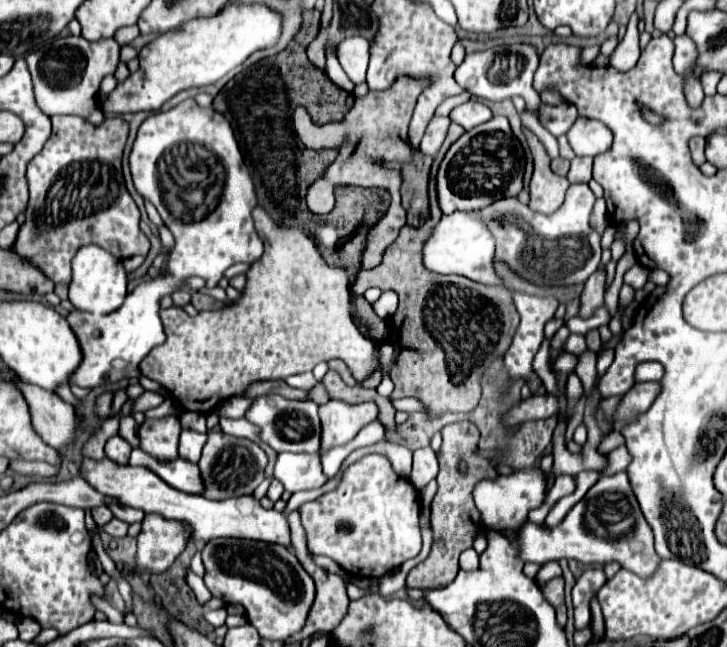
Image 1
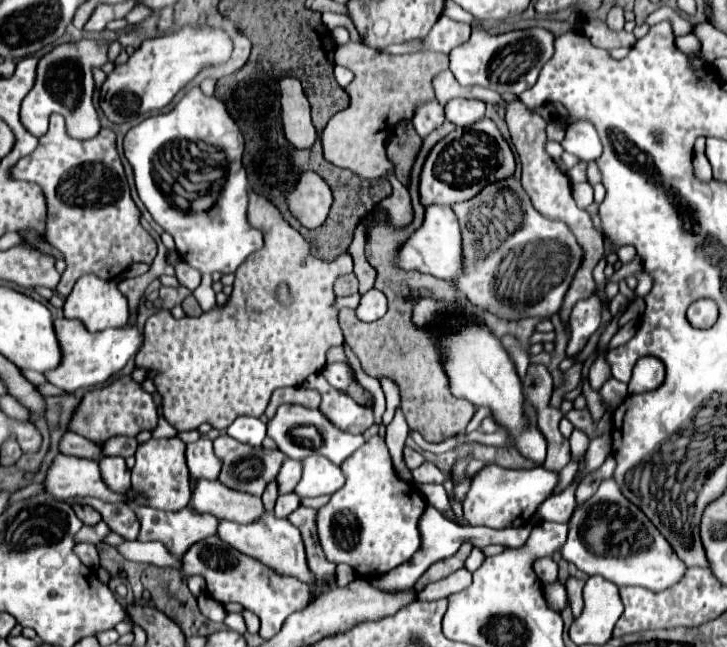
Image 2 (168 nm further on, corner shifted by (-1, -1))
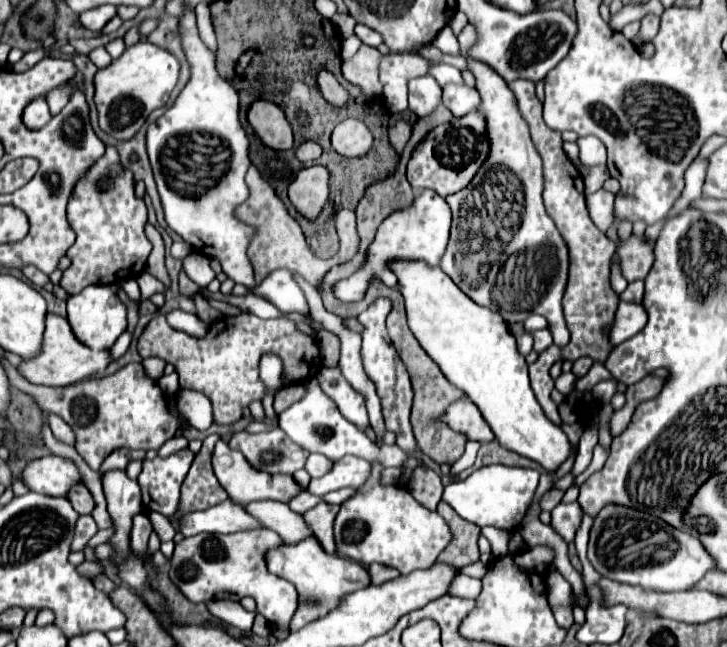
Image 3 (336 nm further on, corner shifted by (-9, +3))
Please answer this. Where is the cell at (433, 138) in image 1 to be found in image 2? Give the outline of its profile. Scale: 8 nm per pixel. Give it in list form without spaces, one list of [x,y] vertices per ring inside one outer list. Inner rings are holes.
[[[437,100],[417,108],[415,116],[413,116],[413,126],[417,130],[417,134],[421,138],[429,136],[435,128],[439,128],[441,124],[445,122],[445,112],[443,112],[443,106],[437,104]]]

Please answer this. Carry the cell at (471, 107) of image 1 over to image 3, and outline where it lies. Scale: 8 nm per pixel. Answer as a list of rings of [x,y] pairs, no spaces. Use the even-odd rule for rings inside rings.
[[[449,84],[443,88],[443,104],[453,112],[453,116],[465,116],[479,106],[479,92],[463,84]]]

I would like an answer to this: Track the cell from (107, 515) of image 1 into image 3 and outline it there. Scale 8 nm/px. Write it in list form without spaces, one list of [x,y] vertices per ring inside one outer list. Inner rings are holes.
[[[77,482],[69,494],[67,494],[67,500],[71,502],[71,506],[75,508],[77,514],[91,514],[93,508],[95,508],[95,502],[93,502],[93,496],[91,492],[85,488],[85,484]]]

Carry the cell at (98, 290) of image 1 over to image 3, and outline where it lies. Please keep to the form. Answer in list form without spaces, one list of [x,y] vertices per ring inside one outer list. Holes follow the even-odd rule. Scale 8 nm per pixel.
[[[87,286],[83,292],[67,300],[67,320],[81,344],[91,350],[109,350],[127,328],[127,310],[119,302],[117,294],[109,290],[109,286]]]

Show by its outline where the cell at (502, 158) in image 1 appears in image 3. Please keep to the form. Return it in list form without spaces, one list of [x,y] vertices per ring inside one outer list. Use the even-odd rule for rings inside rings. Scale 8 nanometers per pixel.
[[[469,112],[467,116],[453,118],[447,124],[435,126],[425,136],[425,140],[417,144],[407,164],[407,180],[413,186],[413,192],[431,188],[445,198],[465,188],[465,184],[469,184],[477,168],[485,162],[487,152],[489,152],[489,142],[485,136],[485,118],[481,116],[481,112]]]

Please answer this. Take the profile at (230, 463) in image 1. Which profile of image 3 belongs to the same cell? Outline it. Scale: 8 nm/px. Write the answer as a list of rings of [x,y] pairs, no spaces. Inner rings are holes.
[[[281,428],[259,434],[239,432],[237,450],[243,452],[251,466],[269,474],[293,474],[305,466],[305,450],[289,440]]]

